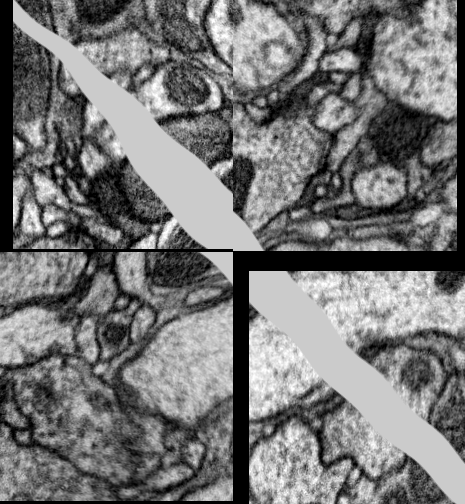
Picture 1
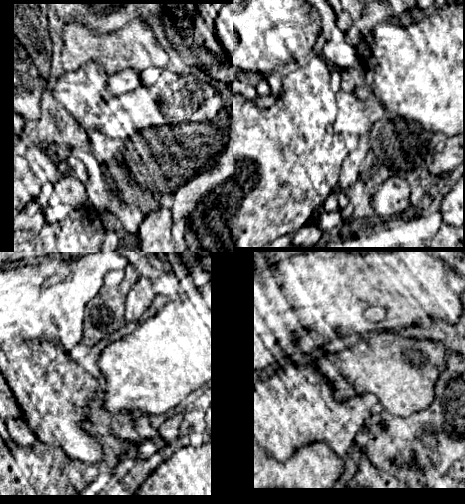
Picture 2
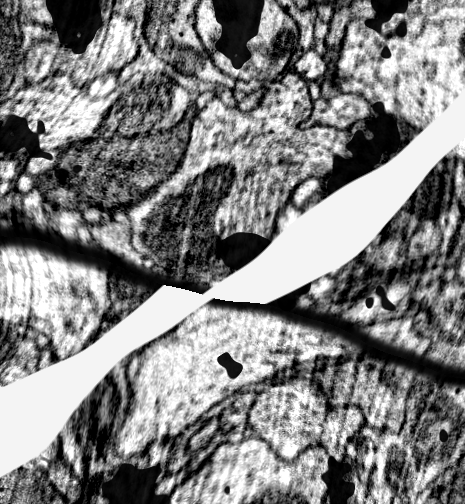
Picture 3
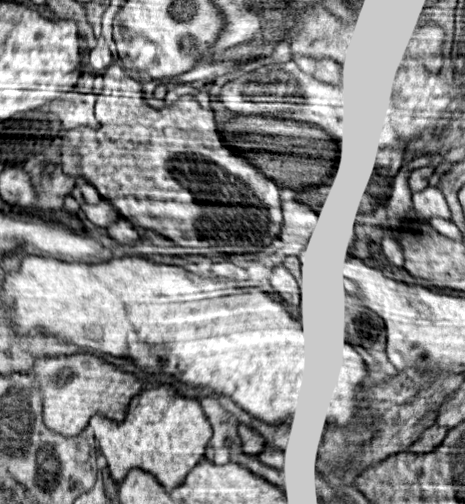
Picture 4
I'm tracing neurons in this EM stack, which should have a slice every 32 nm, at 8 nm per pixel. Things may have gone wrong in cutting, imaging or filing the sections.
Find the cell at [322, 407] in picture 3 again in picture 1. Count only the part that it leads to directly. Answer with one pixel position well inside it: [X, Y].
[284, 476]

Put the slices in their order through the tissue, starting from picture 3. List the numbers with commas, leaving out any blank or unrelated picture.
3, 4, 2, 1

